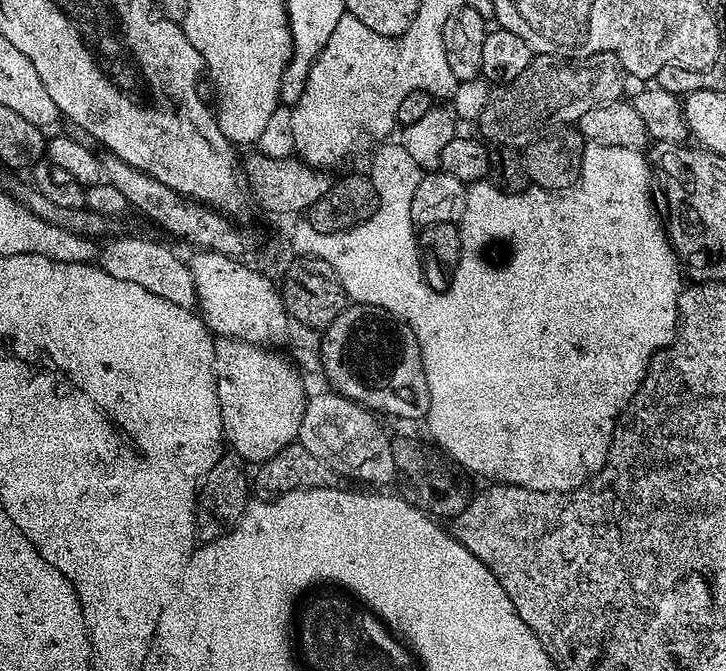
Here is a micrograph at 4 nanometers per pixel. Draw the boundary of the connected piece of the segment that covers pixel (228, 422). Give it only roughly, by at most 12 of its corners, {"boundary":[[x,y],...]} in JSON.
{"boundary":[[216,340],[227,443],[252,466],[297,443],[310,395],[280,352]]}

